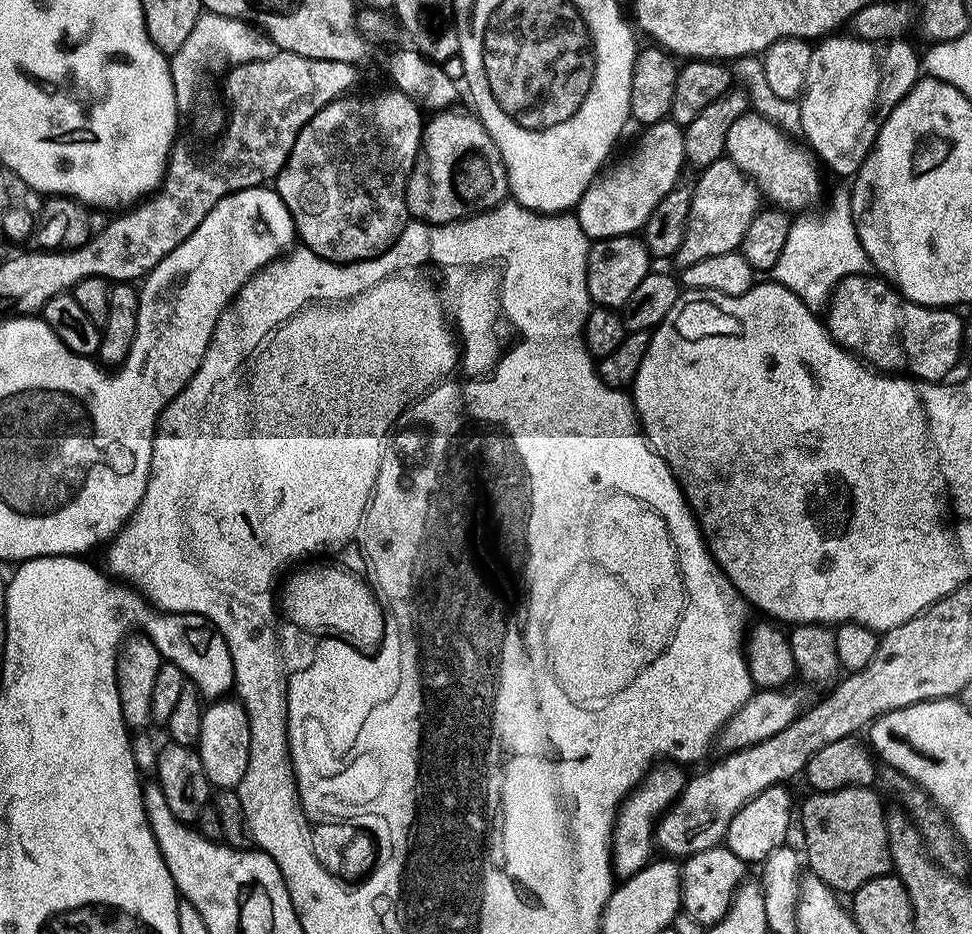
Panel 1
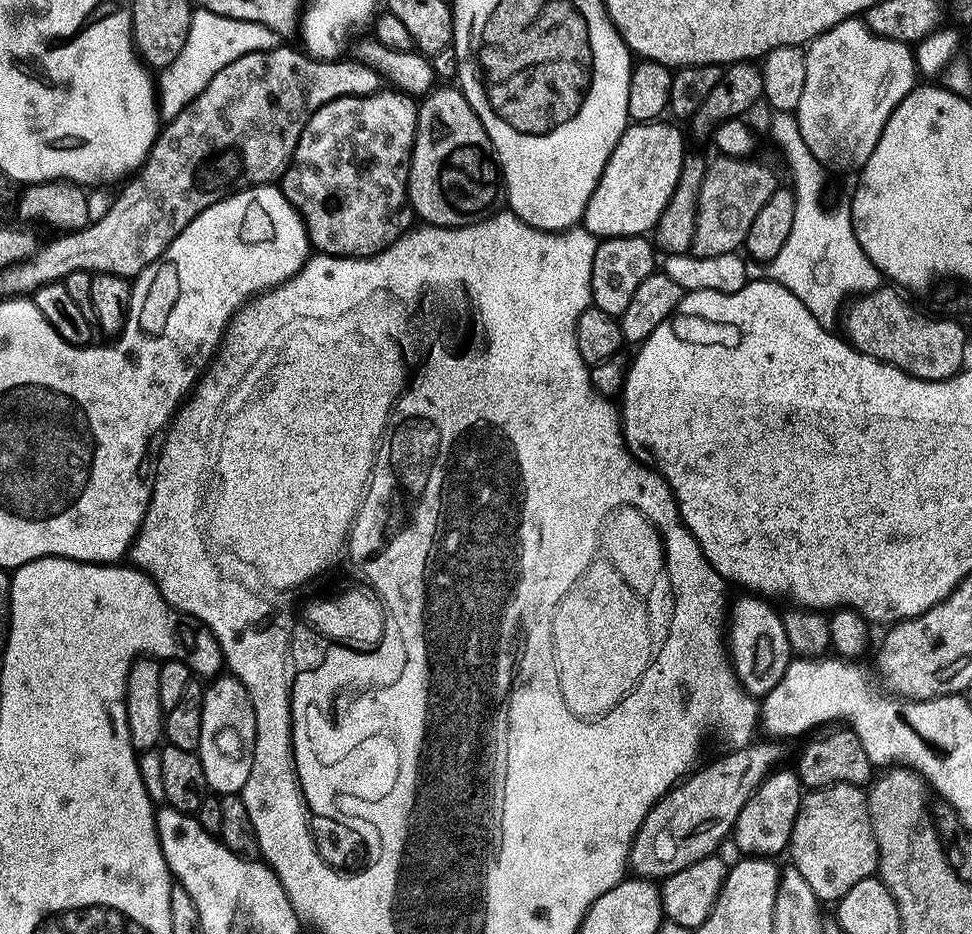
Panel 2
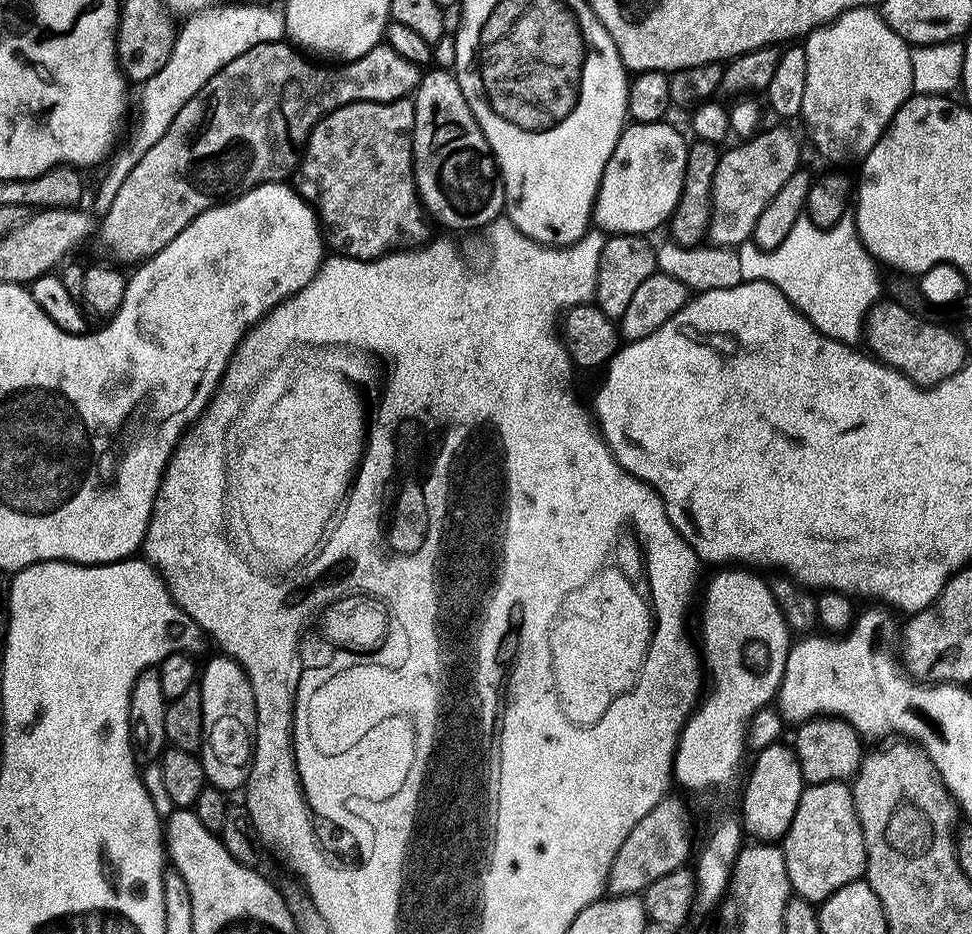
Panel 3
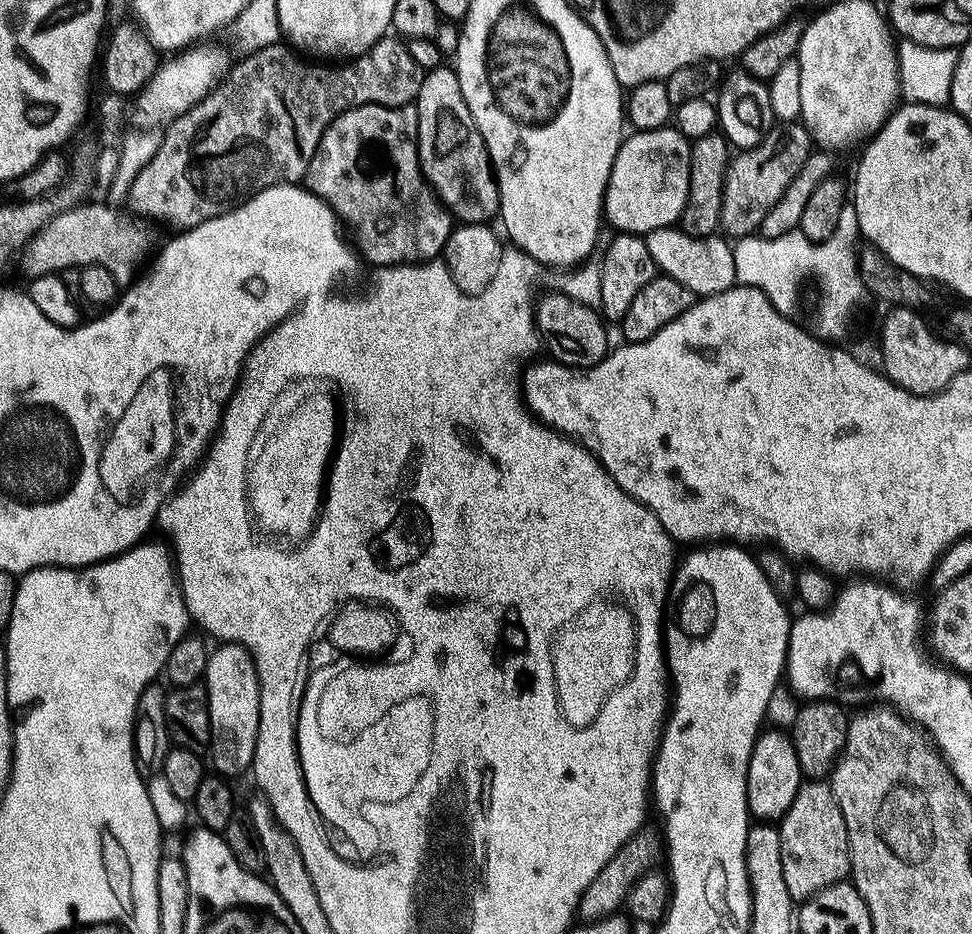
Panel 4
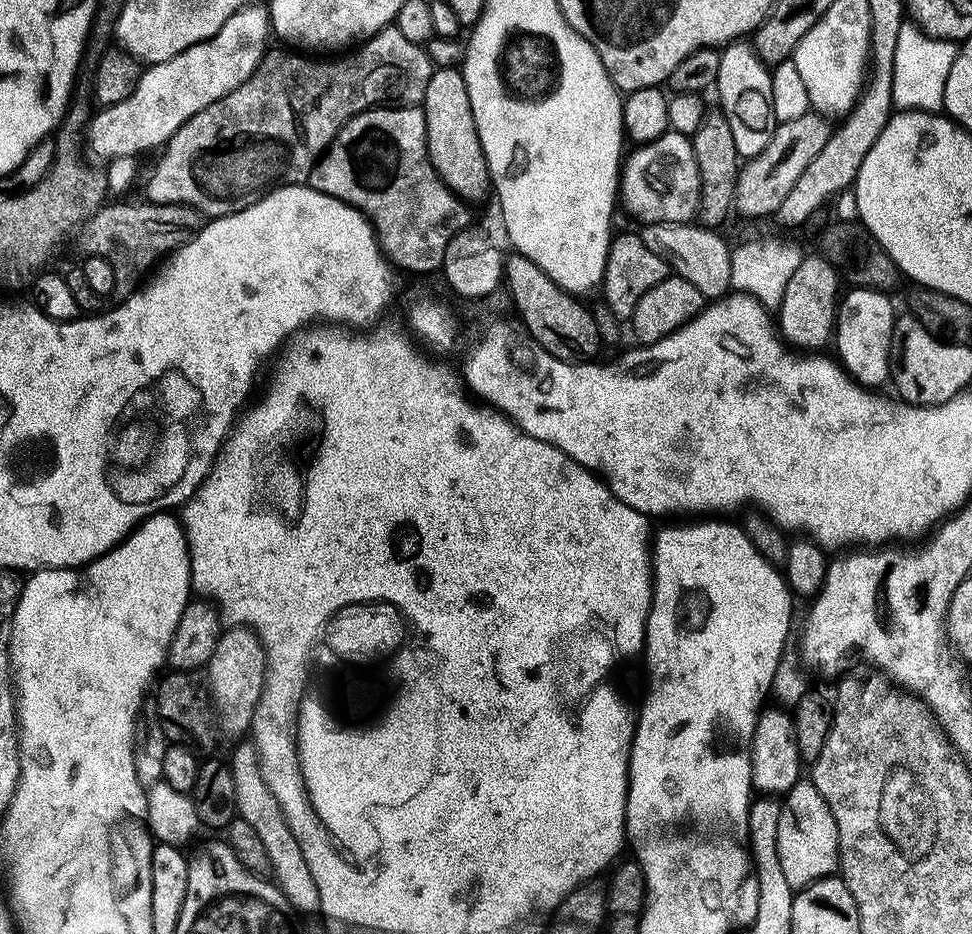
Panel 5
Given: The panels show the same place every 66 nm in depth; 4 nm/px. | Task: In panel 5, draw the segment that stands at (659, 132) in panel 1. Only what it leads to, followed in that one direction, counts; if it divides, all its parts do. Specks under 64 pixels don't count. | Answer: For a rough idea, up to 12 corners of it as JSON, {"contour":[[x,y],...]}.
{"contour":[[671,130],[627,153],[618,196],[641,225],[700,210],[689,137]]}

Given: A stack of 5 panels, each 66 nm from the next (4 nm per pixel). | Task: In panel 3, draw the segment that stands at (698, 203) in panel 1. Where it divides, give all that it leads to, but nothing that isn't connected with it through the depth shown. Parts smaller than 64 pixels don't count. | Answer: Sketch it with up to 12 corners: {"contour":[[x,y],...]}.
{"contour":[[788,128],[718,158],[707,234],[751,241],[754,222],[801,167]]}

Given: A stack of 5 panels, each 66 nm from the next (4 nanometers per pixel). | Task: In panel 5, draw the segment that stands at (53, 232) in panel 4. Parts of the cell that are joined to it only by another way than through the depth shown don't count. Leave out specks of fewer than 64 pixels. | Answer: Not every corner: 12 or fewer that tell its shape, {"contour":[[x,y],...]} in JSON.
{"contour":[[105,203],[81,253],[127,298],[206,220],[185,204]]}

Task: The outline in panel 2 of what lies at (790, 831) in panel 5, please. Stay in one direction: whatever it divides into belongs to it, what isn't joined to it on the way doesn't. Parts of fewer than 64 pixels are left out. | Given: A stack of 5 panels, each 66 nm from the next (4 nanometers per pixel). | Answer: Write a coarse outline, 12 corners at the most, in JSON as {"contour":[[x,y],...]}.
{"contour":[[865,789],[800,798],[786,852],[820,902],[880,859]]}

